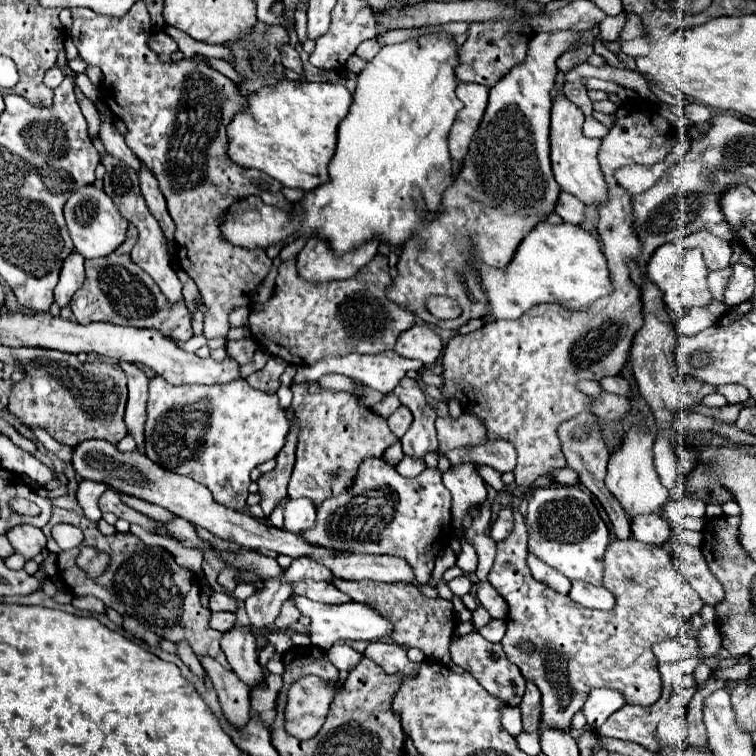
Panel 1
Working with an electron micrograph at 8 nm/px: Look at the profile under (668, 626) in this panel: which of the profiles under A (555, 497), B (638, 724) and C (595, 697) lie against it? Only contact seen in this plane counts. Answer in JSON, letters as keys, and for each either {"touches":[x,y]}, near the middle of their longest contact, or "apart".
{"A":{"touches":[526,530]},"B":{"touches":[643,705]},"C":{"touches":[608,688]}}

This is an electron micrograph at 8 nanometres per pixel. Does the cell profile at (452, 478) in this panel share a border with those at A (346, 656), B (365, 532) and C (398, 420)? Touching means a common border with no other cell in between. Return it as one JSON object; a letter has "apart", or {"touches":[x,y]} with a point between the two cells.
{"A":"apart","B":{"touches":[451,500]},"C":"apart"}

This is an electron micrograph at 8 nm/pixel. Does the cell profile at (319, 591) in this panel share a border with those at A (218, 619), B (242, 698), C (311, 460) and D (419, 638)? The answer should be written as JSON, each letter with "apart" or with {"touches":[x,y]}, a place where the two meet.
{"A":"apart","B":"apart","C":"apart","D":{"touches":[340,590]}}

